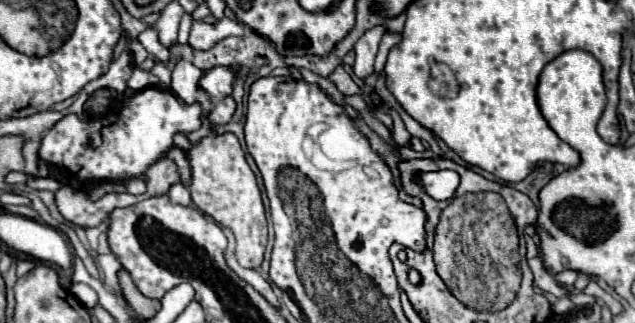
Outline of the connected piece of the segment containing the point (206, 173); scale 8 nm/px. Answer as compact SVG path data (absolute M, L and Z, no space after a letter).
M232 132L206 136L196 142L188 152L190 162L190 194L194 196L194 204L210 214L220 226L228 226L236 236L236 258L244 268L260 268L262 256L266 250L268 228L264 206L260 198L260 188L252 168L246 162L246 156L240 148L238 138Z

